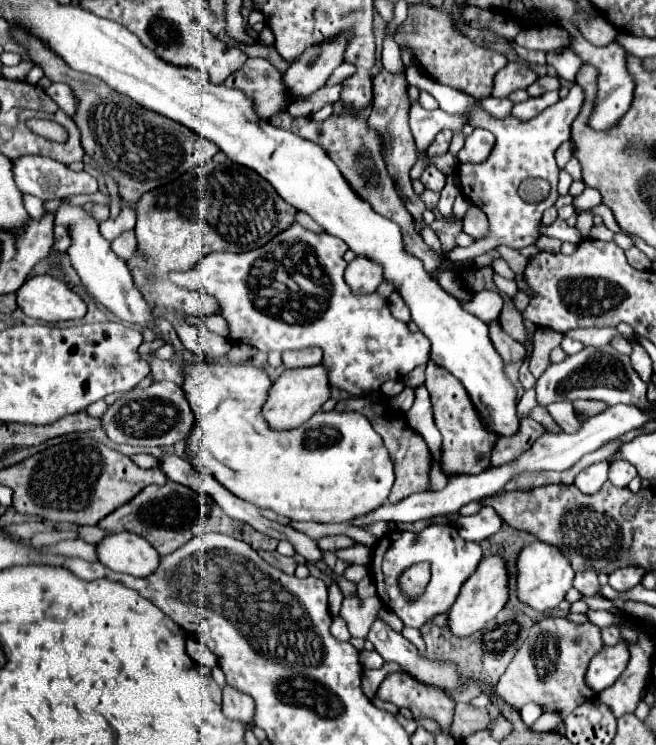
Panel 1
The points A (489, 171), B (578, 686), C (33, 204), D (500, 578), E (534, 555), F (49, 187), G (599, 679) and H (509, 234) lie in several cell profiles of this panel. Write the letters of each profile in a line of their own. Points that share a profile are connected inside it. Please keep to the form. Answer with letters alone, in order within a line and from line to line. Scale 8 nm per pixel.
A H
B
C
D
E
F
G

